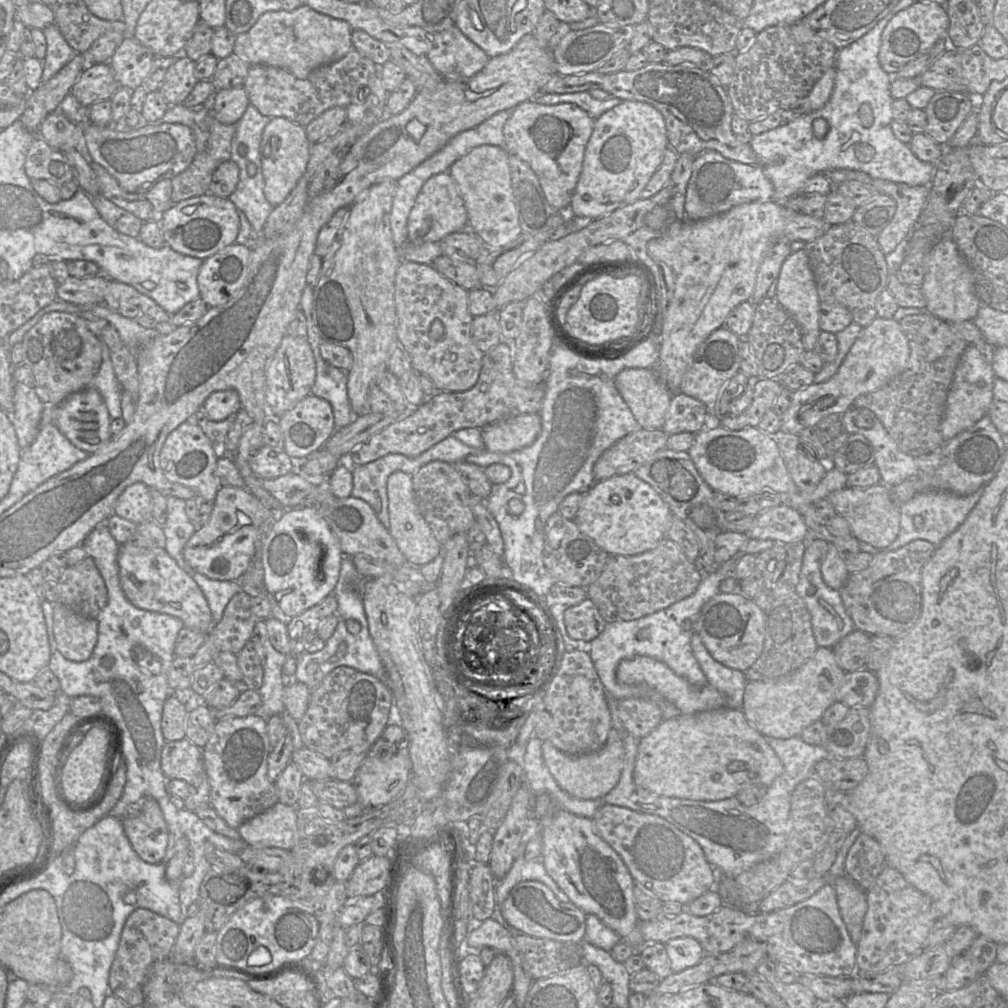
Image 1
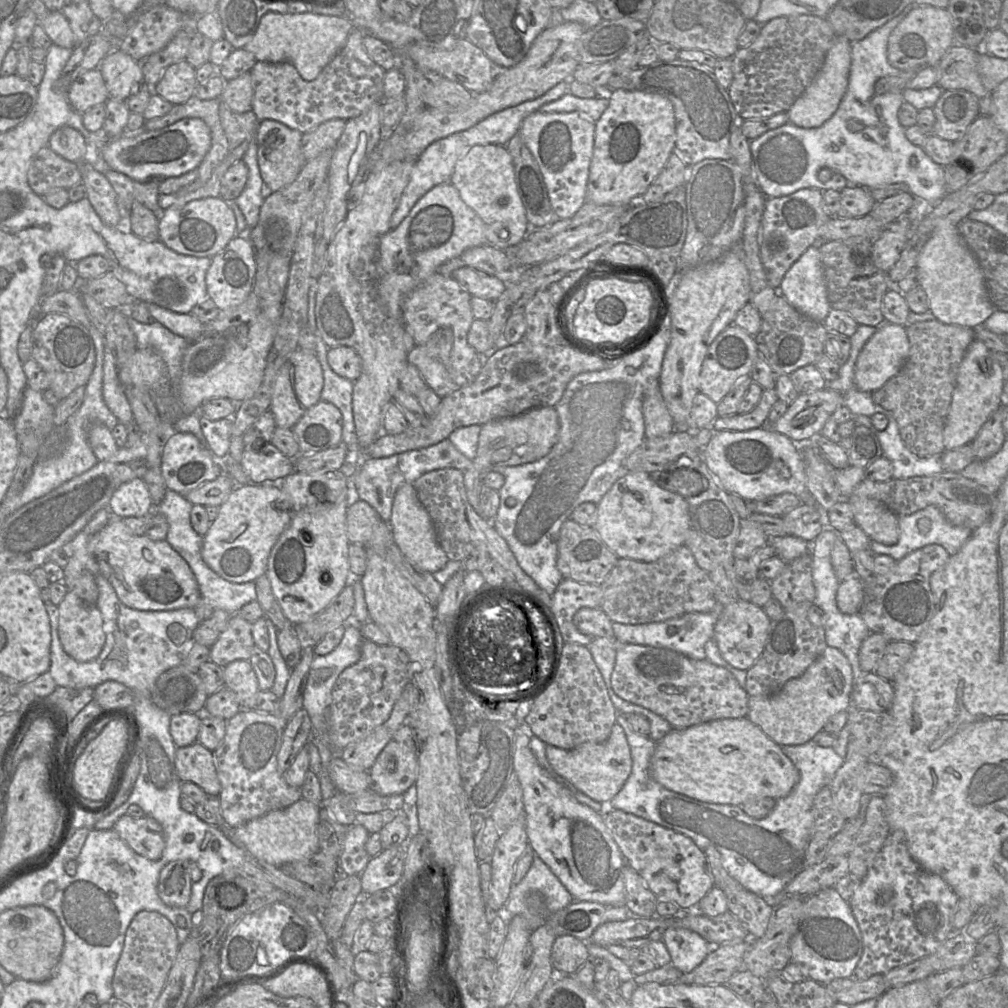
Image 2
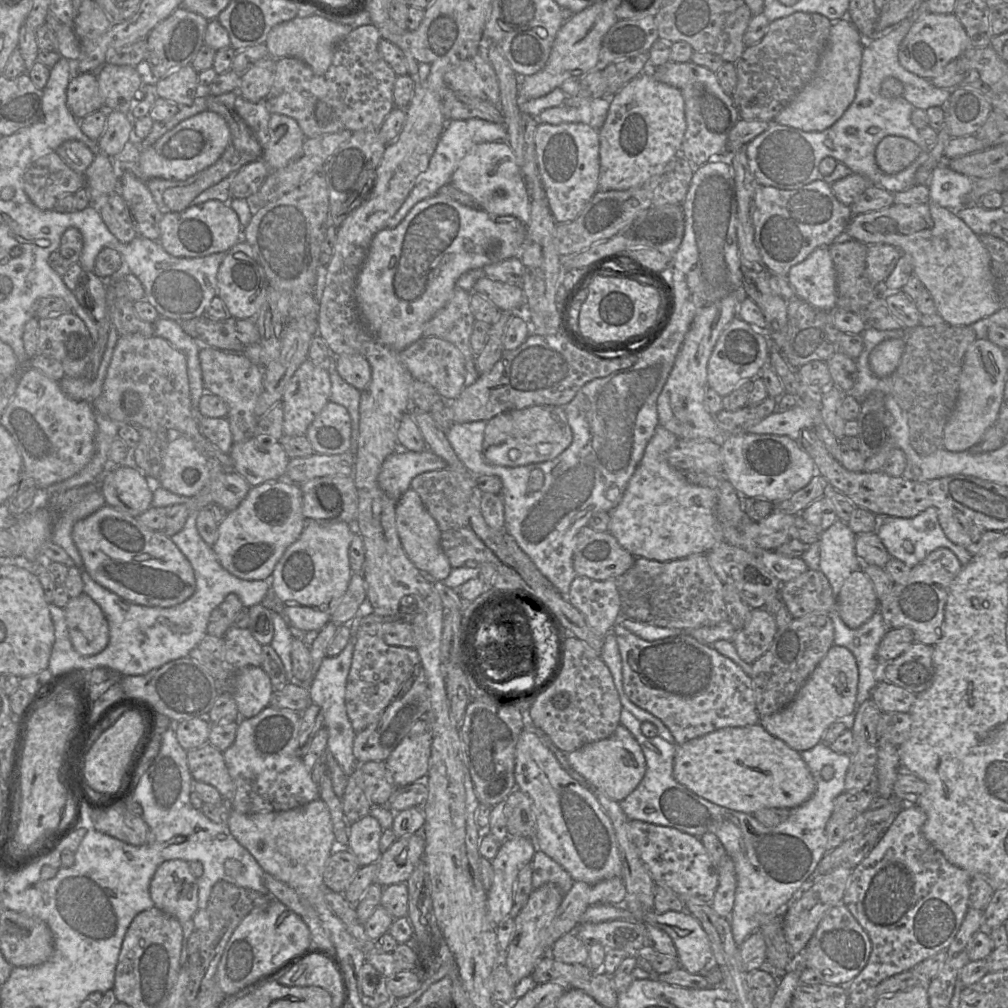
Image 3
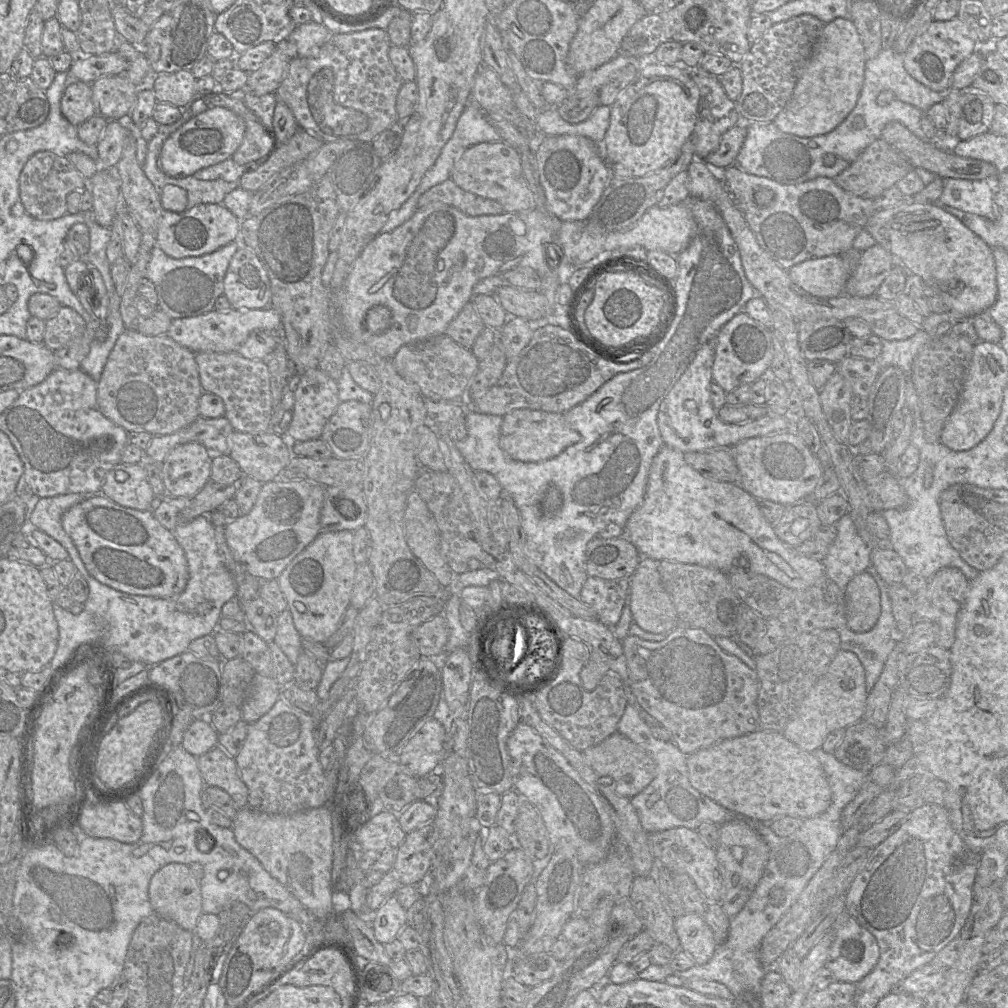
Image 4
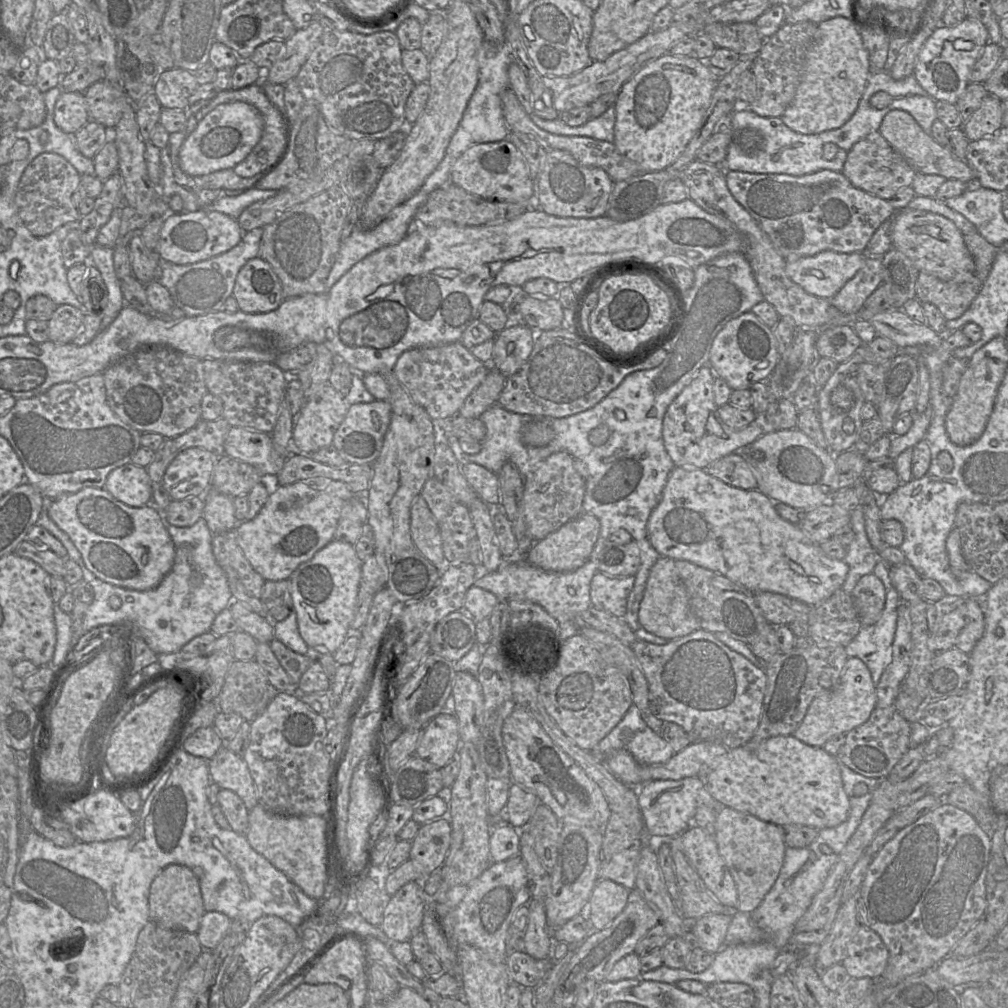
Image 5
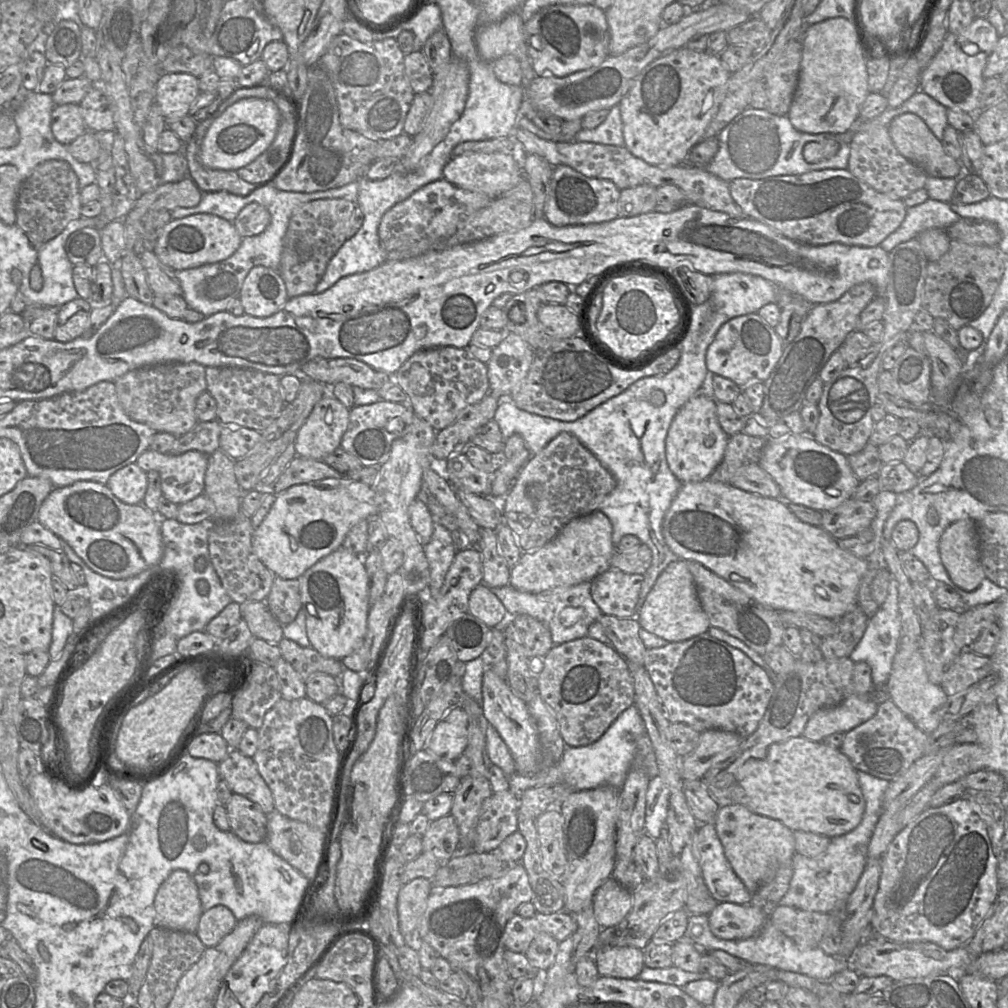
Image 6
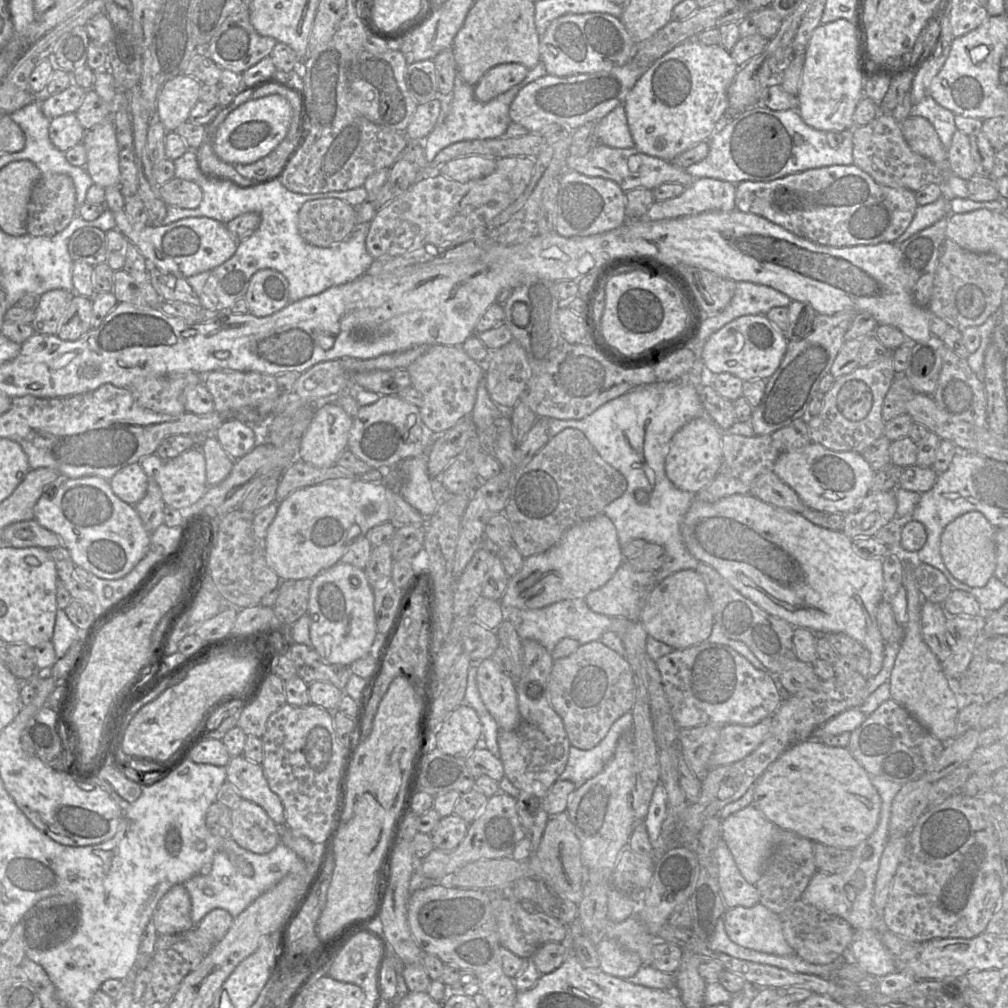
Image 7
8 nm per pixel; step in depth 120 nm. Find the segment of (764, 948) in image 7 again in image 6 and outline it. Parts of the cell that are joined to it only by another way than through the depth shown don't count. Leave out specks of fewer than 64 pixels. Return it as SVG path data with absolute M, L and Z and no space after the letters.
M719 902L708 915L708 922L711 932L717 938L744 940L757 935L768 918L751 904Z

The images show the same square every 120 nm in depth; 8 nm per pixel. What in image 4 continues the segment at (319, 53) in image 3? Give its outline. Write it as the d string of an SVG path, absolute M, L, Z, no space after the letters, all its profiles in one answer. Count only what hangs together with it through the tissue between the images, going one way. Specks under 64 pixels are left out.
M310 21L297 25L287 39L295 44L298 56L316 57L331 34L324 24Z

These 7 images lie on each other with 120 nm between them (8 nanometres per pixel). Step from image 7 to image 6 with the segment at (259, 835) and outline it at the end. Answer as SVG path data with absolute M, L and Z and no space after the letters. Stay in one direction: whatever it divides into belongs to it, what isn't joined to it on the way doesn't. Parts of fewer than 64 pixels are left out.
M232 793L225 805L230 831L247 843L266 840L267 816L254 802Z

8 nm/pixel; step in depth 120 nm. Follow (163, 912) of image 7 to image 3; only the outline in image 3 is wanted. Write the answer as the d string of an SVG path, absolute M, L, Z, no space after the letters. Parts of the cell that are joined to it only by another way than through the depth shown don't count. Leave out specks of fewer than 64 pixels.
M186 861L162 863L151 880L149 890L154 907L179 922L193 920L199 910L197 879Z

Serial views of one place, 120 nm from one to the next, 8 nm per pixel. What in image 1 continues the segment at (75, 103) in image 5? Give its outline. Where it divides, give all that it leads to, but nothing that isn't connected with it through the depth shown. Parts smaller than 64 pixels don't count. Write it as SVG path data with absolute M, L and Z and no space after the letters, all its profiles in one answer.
M109 63L87 64L71 89L71 96L84 107L109 100L119 87Z

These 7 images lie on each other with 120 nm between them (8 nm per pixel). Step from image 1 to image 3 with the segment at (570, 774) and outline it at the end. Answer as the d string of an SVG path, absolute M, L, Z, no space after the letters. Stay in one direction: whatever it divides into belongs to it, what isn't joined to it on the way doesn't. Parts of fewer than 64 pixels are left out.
M621 724L610 737L567 753L567 759L570 767L583 776L589 785L617 802L621 802L637 788L646 772L646 759L639 743Z

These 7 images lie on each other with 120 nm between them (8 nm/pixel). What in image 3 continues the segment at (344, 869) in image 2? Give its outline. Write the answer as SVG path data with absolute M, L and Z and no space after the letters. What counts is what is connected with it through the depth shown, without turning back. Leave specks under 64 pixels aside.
M371 815L349 824L348 849L356 857L360 867L379 860L382 854L379 849L382 832L379 822Z

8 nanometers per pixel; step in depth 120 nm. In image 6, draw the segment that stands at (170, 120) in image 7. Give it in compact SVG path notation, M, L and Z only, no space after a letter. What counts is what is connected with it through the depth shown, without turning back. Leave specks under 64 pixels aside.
M163 72L156 83L155 102L167 121L175 121L188 115L199 93L198 77L183 72Z

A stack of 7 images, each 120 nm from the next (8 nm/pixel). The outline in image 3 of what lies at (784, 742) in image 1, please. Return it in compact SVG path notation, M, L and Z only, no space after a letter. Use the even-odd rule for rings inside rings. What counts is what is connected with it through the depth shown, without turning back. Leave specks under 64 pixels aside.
M624 707L620 724L637 740L646 759L643 779L632 793L619 802L620 807L630 820L673 827L698 838L707 832L719 838L735 865L737 888L734 907L728 919L735 944L740 946L750 934L758 931L761 914L782 912L828 852L825 827L833 814L834 800L845 792L845 777L851 756L836 753L822 742L800 752L815 780L815 792L806 802L790 809L785 821L767 827L753 815L712 803L679 783L673 776L677 744L669 743L660 736L643 735L641 722ZM824 766L834 768L834 776L830 780L822 777Z

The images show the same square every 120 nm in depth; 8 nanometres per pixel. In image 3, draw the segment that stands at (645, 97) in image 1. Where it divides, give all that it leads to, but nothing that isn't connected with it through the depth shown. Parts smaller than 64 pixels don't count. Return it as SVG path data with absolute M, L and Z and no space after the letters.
M668 61L645 72L651 73L656 81L679 89L683 96L686 131L680 154L692 165L699 167L711 157L724 153L728 134L740 117L732 96L723 91L716 73L692 61L685 63Z

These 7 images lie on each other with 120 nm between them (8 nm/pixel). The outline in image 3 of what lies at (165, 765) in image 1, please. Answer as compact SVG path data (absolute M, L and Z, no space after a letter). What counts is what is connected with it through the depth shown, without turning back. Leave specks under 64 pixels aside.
M209 743L187 751L189 771L195 782L213 786L230 803L235 795L235 785L226 767L223 753Z

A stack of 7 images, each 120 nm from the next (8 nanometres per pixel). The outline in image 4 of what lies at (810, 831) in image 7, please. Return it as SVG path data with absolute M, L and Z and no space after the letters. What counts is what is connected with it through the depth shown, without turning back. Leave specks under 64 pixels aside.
M757 729L686 756L691 785L745 819L770 823L775 818L791 816L804 820L826 811L832 800L820 761L781 732Z

